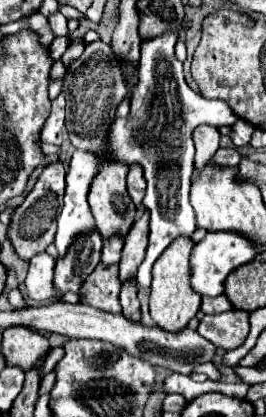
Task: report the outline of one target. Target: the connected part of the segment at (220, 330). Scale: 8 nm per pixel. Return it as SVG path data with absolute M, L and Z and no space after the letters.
M228 310L222 314L212 314L212 316L204 316L200 320L198 332L206 338L212 340L218 348L226 348L226 350L234 350L236 346L240 346L250 330L250 322L248 322L248 312L244 310Z

